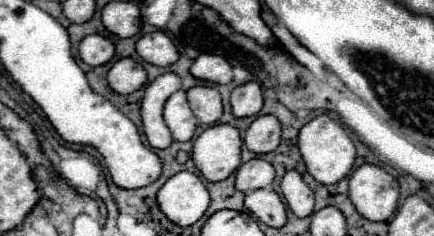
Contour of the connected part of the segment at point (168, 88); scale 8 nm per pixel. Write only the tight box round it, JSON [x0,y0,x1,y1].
[141,72,181,148]

